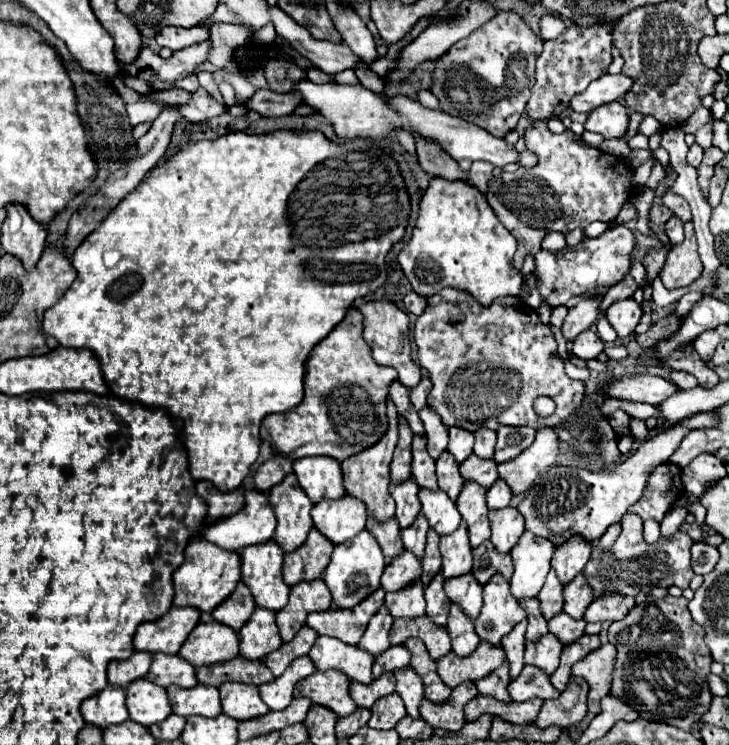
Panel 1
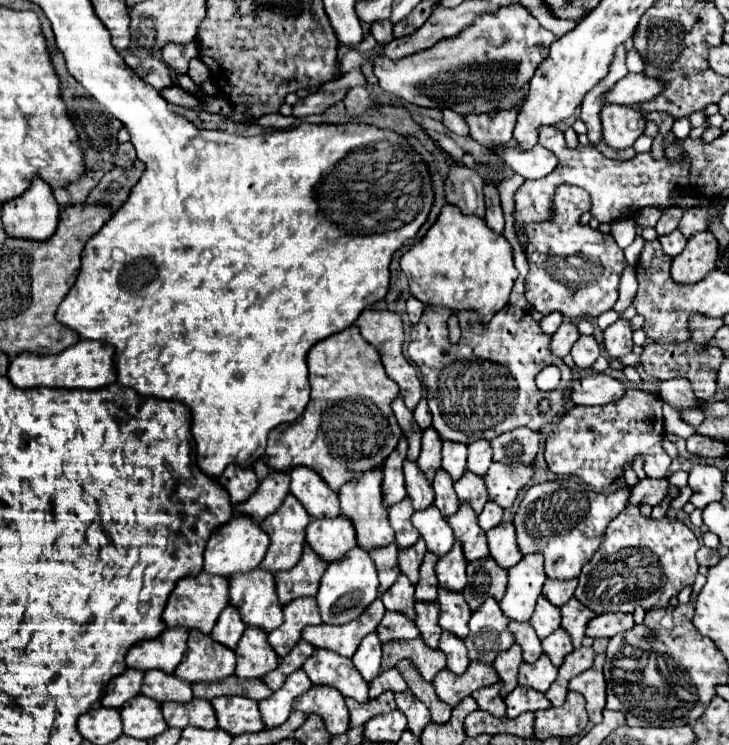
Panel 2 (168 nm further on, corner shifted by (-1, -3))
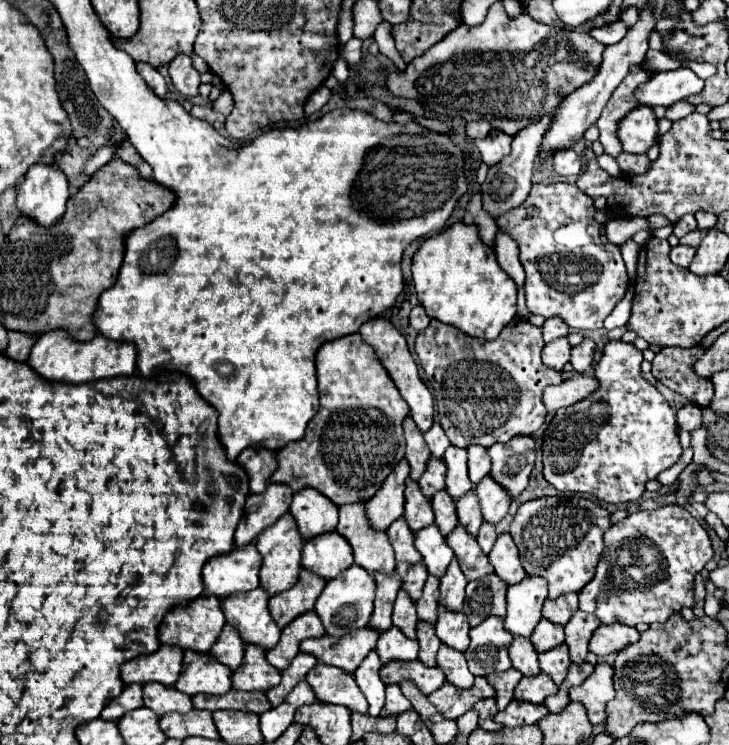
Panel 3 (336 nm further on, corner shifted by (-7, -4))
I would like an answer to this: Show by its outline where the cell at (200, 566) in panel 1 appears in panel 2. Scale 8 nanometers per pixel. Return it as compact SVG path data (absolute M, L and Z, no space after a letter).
M202 572L198 578L180 580L168 598L166 610L162 614L162 622L166 624L166 628L180 626L186 630L198 630L202 634L210 634L220 612L228 606L226 588L228 588L228 580L218 580L218 576L206 576L206 572Z

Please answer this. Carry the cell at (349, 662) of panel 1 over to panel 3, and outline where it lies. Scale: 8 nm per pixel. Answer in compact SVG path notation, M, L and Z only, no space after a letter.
M316 663L306 675L306 681L310 683L316 699L322 703L344 705L358 713L368 711L368 701L364 701L364 695L360 693L354 677L342 669L336 669L334 665Z

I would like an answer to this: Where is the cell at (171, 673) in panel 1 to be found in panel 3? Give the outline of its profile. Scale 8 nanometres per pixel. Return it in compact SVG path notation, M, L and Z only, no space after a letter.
M156 683L144 685L144 705L160 717L170 711L188 713L194 707L192 697L184 697L184 693L176 693L174 687L156 685Z

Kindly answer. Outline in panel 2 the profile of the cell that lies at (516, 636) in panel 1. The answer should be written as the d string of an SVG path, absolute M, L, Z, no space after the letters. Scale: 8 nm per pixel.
M512 644L512 648L502 654L502 656L496 656L494 660L494 670L502 682L502 690L500 690L500 696L506 696L510 694L514 688L516 688L516 676L518 676L518 666L522 664L522 652L518 652L518 646Z

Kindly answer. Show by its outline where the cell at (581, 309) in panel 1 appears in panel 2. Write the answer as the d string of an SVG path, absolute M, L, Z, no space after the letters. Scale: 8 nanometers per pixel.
M564 322L560 328L558 328L558 332L552 336L552 342L550 342L550 352L554 354L554 356L558 356L558 358L564 358L568 352L570 352L570 348L572 348L572 344L578 340L578 330L576 330L576 326L572 324L572 322Z

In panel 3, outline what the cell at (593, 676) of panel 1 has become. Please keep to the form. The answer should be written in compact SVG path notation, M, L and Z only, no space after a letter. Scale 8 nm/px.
M598 663L594 673L576 689L570 689L570 699L578 701L586 707L590 723L602 725L606 717L606 703L614 697L612 687L612 667L608 663Z

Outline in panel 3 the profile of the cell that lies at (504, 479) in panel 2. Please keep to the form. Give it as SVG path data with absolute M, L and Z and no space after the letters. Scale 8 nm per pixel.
M484 477L484 481L480 481L480 485L476 485L476 495L480 499L484 521L498 523L500 519L504 519L504 515L510 509L512 497L508 497L508 493L504 491L502 485L496 485L496 481L492 481L492 477Z

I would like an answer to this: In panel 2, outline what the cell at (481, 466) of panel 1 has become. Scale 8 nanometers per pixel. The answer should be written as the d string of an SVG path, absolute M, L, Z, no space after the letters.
M464 472L464 476L458 482L454 482L454 490L458 494L458 500L470 504L476 514L480 514L482 506L488 502L486 486L482 484L482 478L474 476L472 472Z

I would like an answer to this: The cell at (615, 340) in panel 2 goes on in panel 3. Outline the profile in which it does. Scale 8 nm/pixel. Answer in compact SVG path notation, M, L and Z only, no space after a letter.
M612 339L606 343L604 347L604 353L602 353L602 359L598 361L596 365L596 377L600 381L600 387L598 391L594 391L590 397L578 401L576 405L568 407L568 409L560 409L556 411L554 415L554 423L548 425L546 433L544 433L544 445L542 445L542 453L544 453L544 477L548 483L552 483L558 491L574 491L574 493L588 493L600 501L606 501L606 503L624 503L624 501L636 501L642 491L644 491L644 485L648 479L654 479L658 477L662 471L666 471L668 467L672 467L680 455L682 455L682 447L678 443L678 425L676 425L676 413L674 413L674 407L662 397L662 393L650 385L646 379L642 379L640 375L640 363L642 363L642 351L636 349L632 343L624 343L622 339Z

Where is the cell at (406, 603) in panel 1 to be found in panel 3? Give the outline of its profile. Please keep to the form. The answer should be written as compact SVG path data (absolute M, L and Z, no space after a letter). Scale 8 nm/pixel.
M386 629L384 633L380 633L376 651L382 659L382 663L388 661L412 661L418 657L418 649L416 649L416 639L404 637L404 633L400 633L400 629Z

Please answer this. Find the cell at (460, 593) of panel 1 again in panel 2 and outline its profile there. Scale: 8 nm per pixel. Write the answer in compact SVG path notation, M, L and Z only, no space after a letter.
M438 588L438 604L440 604L438 626L444 632L450 632L456 638L464 640L468 636L468 620L472 616L464 596L460 592L446 592L444 588Z

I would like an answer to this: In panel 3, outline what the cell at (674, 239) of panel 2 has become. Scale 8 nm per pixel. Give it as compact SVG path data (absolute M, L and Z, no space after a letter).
M676 245L670 251L670 259L672 259L672 263L676 263L680 267L688 267L694 259L694 253L696 253L696 249L690 245Z

